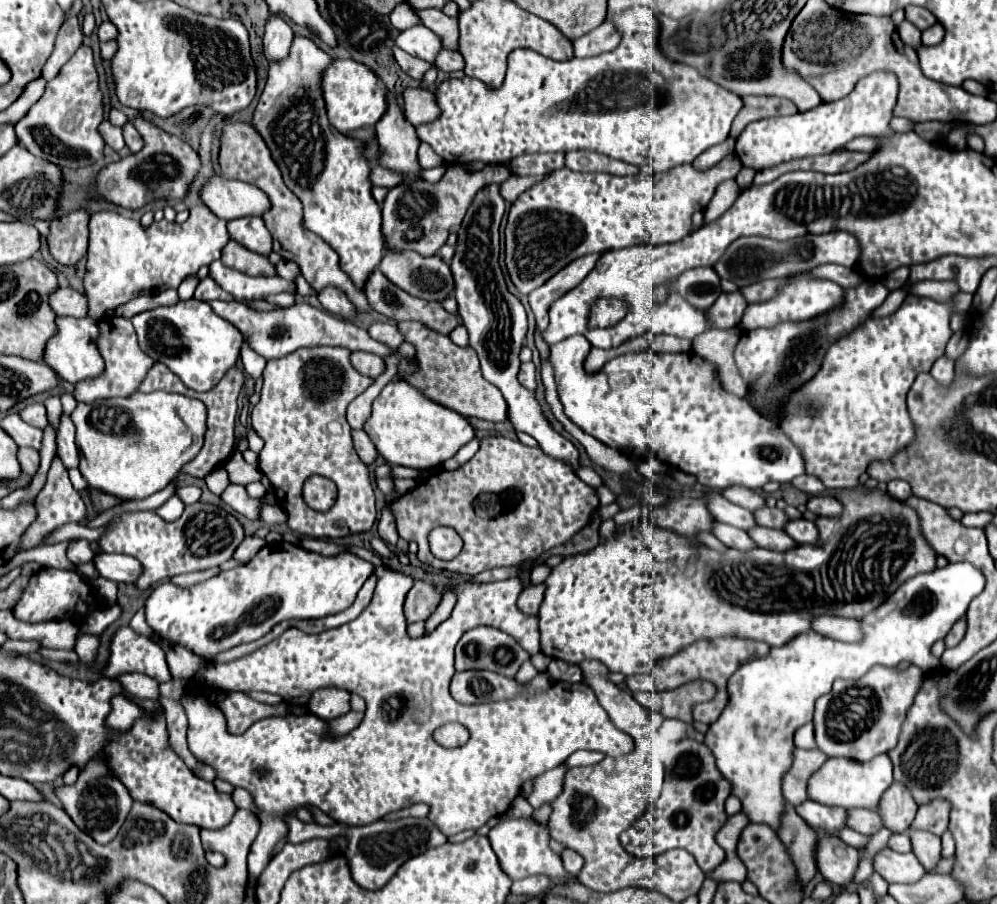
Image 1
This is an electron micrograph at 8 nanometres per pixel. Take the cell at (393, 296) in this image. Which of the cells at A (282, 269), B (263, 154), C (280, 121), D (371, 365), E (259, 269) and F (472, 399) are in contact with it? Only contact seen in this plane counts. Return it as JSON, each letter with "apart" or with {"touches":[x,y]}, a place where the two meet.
{"A":"apart","B":{"touches":[367,299]},"C":{"touches":[368,278]},"D":"apart","E":"apart","F":{"touches":[425,326]}}

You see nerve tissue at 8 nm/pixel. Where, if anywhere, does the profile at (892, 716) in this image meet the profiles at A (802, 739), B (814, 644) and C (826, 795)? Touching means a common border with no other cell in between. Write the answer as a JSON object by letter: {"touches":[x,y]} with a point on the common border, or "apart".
{"A":{"touches":[813,735]},"B":{"touches":[847,679]},"C":{"touches":[855,759]}}

